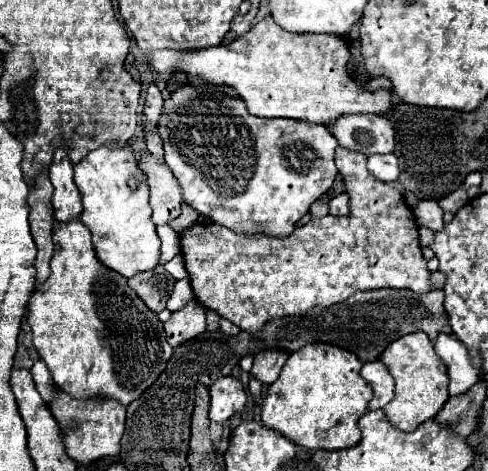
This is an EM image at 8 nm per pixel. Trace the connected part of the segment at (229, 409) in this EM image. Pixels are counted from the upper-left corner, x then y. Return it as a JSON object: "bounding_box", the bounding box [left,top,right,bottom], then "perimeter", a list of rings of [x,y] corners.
{"bounding_box":[209,377,245,423],"perimeter":[[[223,377],[217,379],[215,385],[209,389],[211,395],[211,409],[209,409],[209,419],[223,423],[235,413],[239,413],[245,405],[245,391],[241,383],[233,377]]]}

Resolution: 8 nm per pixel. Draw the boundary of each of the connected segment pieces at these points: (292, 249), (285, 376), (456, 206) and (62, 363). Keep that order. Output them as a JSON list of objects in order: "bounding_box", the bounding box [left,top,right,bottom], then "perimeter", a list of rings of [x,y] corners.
[{"bounding_box":[179,147,429,331],"perimeter":[[[337,147],[335,163],[351,197],[351,213],[345,217],[327,215],[321,219],[311,219],[285,239],[265,235],[235,235],[233,231],[227,231],[227,227],[219,227],[215,223],[195,223],[179,233],[185,269],[199,305],[215,311],[223,319],[229,319],[239,329],[259,331],[267,319],[299,315],[317,305],[331,307],[355,291],[379,287],[407,287],[415,293],[429,291],[429,269],[419,245],[419,227],[403,193],[389,183],[379,183],[373,179],[367,171],[367,155],[363,153]]]},{"bounding_box":[261,343,373,449],"perimeter":[[[315,343],[301,347],[299,351],[291,353],[279,379],[269,387],[267,397],[261,409],[261,421],[275,431],[281,431],[289,441],[307,449],[349,449],[361,441],[361,429],[357,427],[359,417],[367,411],[369,401],[373,399],[371,385],[359,375],[361,361],[357,355],[339,349],[327,343]]]},{"bounding_box":[439,187,469,213],"perimeter":[[[461,187],[461,189],[457,189],[457,191],[453,191],[453,193],[449,193],[447,197],[443,197],[441,201],[439,201],[439,205],[441,205],[441,209],[443,211],[451,211],[451,213],[457,213],[465,203],[469,201],[469,197],[467,197],[467,191]]]},{"bounding_box":[27,219,173,405],"perimeter":[[[73,219],[67,225],[57,223],[53,243],[55,251],[51,257],[51,275],[29,299],[27,321],[33,331],[33,345],[51,371],[57,387],[67,395],[75,399],[115,399],[129,405],[139,399],[139,395],[163,373],[163,367],[173,355],[163,323],[135,295],[135,291],[127,285],[127,279],[99,263],[91,245],[91,233],[79,219]]]}]

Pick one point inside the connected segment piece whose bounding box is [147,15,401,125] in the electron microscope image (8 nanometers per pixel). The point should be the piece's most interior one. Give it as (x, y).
(280, 75)

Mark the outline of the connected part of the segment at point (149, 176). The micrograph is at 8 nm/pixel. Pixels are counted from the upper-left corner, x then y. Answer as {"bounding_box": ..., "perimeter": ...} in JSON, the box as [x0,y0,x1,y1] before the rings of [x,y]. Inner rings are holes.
{"bounding_box":[139,155,181,225],"perimeter":[[[143,155],[139,159],[141,171],[145,171],[145,183],[149,187],[149,203],[153,209],[153,223],[167,225],[181,211],[181,195],[171,169],[155,159],[153,155]]]}

